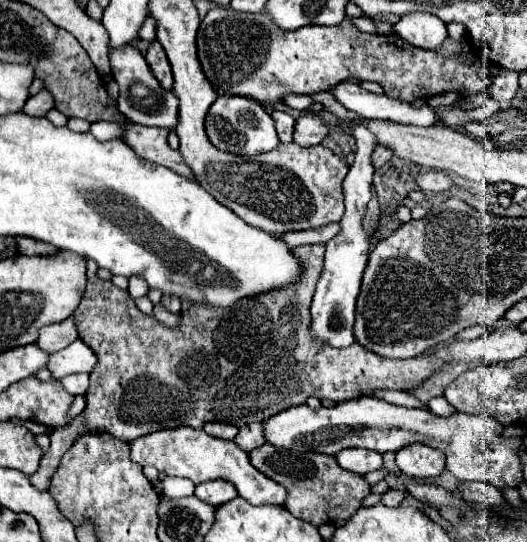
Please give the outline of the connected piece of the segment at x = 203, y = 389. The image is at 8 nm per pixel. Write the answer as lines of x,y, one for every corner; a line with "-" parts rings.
314,244
314,246
298,246
294,252
300,254
302,264
306,266
306,274
302,274
302,282
298,282
298,286
294,286
294,290
274,290
274,294
260,294
258,298
242,298
242,302
236,302
234,306
226,308
226,310
206,310
202,306
190,306
186,312
182,312
182,324
174,330
162,326
154,316
146,316
138,310
138,306
128,298
128,292
118,290
112,282
100,280
96,276
96,268
94,262
86,260
86,276
88,276
88,284
86,284
86,294
82,296
80,306
74,310
72,318
76,320
76,328
78,328
78,336
92,346
92,350
98,354
98,370
94,370
94,374
90,374
90,388
86,392
86,408
82,412
84,416
84,426
88,434
112,434
116,440
122,442
130,442
136,440
140,436
158,432
158,430
166,430
166,428
180,428
180,426
192,426
192,428
202,428
206,422
226,422
226,424
234,424
234,426
246,426
250,422
264,422
268,418
272,418
274,414
298,406
298,404
306,404
306,400
310,396
316,396
318,400
328,398
334,402
342,402
342,400
352,400
352,398
360,398
360,396
370,396
372,390
408,390
414,388
418,384
422,384
434,370
434,362
430,362
428,356
418,356
418,358
408,358
408,360
388,360
388,358
378,358
376,354
370,354
368,350
362,350
362,346
358,346
358,342
354,342
348,348
332,348
320,342
312,342
308,336
308,324
310,324
310,302
314,296
314,286
316,280
324,268
324,250
326,244

